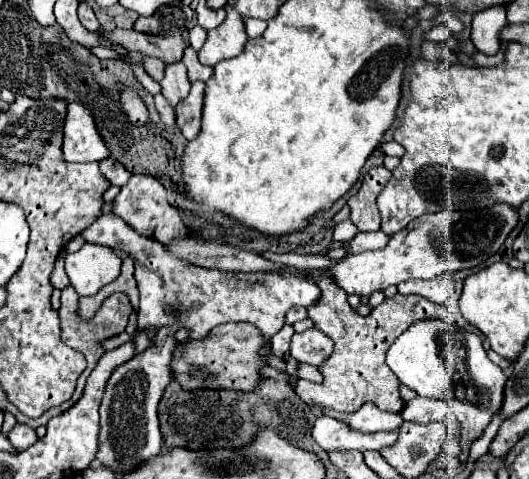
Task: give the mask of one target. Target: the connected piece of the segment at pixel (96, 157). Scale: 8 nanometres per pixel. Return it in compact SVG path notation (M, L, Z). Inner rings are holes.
M72 102L66 108L64 118L64 162L100 162L110 154L104 140L100 138L94 116L82 104Z

